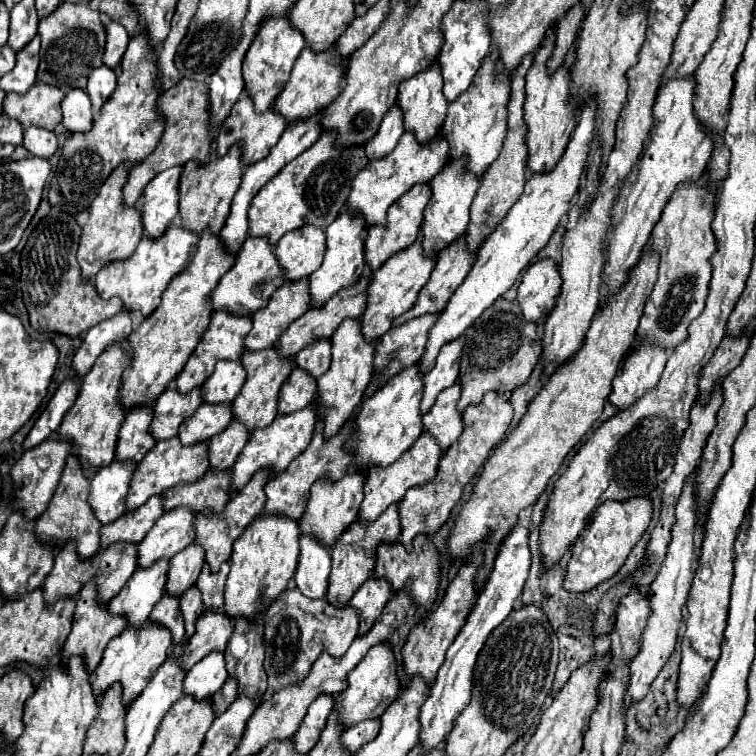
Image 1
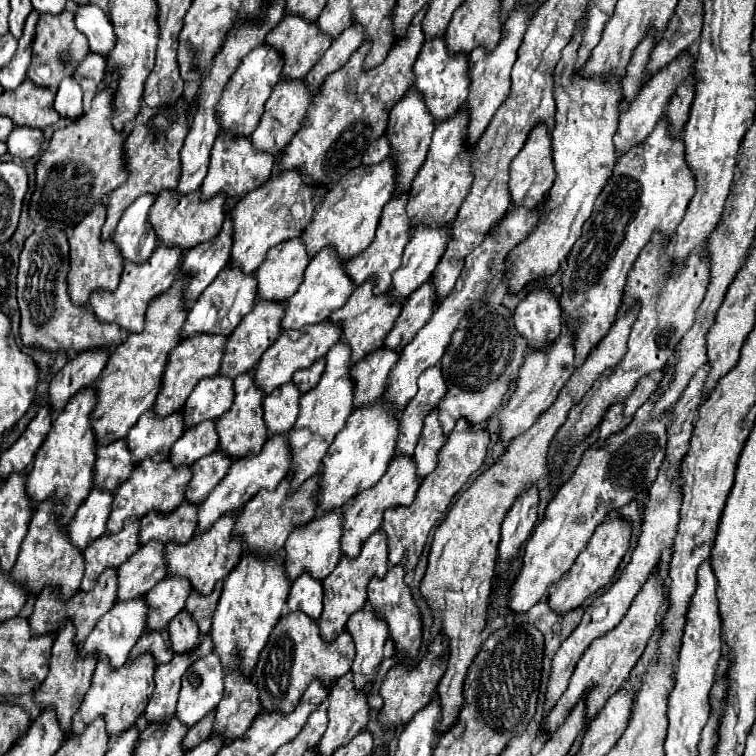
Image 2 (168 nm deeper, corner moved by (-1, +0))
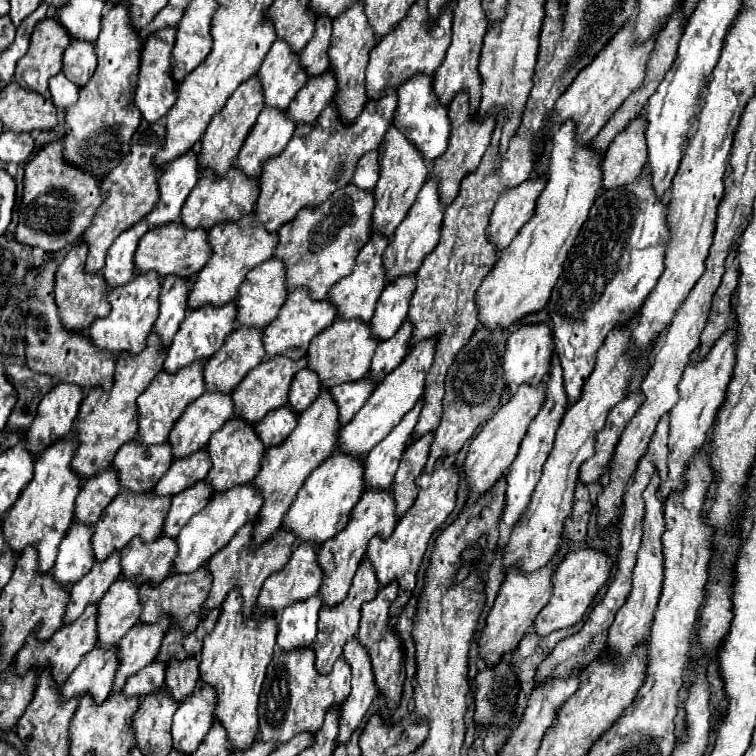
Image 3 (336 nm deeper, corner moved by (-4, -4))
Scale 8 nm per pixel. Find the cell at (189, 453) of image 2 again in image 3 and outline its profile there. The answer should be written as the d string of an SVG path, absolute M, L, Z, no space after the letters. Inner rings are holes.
M200 448L196 450L196 454L178 458L172 462L170 470L166 472L166 476L160 478L160 482L156 484L154 492L156 494L178 494L180 490L192 486L196 480L206 478L208 474L208 466L212 466L212 462L208 462L208 450Z

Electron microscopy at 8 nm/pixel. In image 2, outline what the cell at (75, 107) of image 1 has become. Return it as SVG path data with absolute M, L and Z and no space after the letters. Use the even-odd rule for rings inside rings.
M73 78L61 80L59 90L55 94L55 110L59 112L59 116L69 118L69 120L77 118L83 112L81 100L83 100L81 86L77 86L77 82L73 82Z

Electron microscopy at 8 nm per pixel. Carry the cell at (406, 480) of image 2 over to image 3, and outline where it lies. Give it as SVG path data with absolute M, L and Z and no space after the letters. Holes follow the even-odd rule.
M368 490L368 492L364 492L360 502L352 508L346 528L340 534L336 534L336 538L330 538L328 542L324 542L320 546L318 562L324 570L324 582L322 582L322 588L318 594L324 600L324 604L334 606L346 598L348 588L350 588L352 578L354 578L354 572L366 554L368 542L376 534L380 534L382 538L388 538L392 534L392 530L396 528L396 522L398 522L396 500L392 498L392 490L382 490L382 492L380 490Z

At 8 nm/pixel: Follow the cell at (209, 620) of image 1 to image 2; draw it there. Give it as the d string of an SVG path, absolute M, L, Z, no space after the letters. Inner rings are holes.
M207 634L205 638L201 638L201 646L193 654L177 654L169 664L155 668L155 690L143 714L149 724L165 724L173 718L181 688L181 676L193 660L205 654L211 654L211 642Z

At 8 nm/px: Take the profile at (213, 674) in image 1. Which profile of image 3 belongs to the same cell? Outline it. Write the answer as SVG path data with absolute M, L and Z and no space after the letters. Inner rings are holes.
M204 684L196 686L196 692L188 694L188 698L180 702L174 714L172 724L174 748L192 754L208 734L214 710L216 710L216 690Z

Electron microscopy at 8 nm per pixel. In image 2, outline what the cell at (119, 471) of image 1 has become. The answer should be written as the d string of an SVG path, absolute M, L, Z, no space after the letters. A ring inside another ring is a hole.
M93 488L89 498L79 506L75 518L69 522L67 536L69 536L69 542L79 552L83 552L93 540L105 534L105 522L109 516L111 500L113 500L113 494Z

